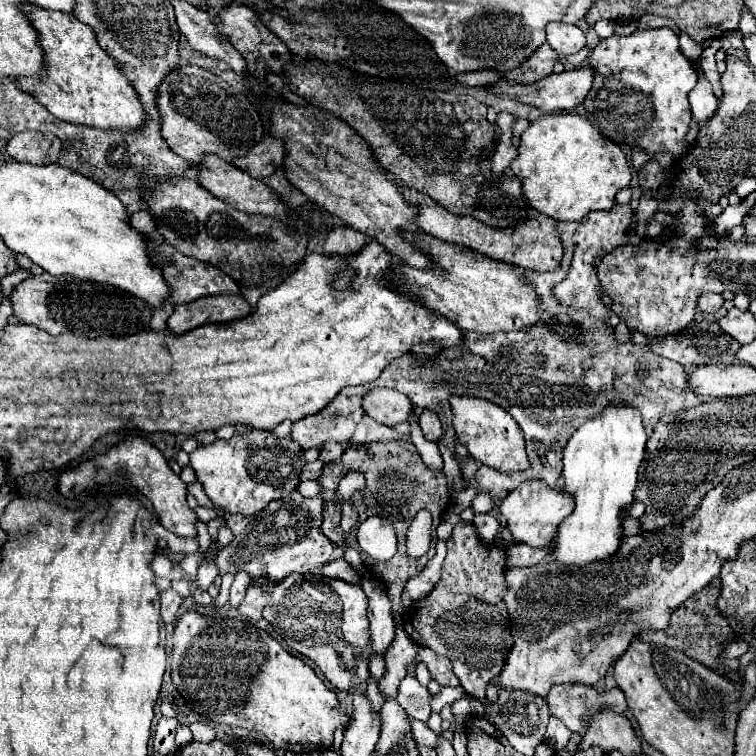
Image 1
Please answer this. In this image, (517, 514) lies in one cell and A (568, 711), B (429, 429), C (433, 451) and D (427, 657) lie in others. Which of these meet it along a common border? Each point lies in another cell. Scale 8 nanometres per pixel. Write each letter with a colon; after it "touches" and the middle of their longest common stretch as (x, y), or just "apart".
A: apart
B: apart
C: apart
D: apart

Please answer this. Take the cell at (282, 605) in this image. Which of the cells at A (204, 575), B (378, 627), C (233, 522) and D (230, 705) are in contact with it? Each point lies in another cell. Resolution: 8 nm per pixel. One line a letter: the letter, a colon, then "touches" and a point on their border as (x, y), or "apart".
A: apart
B: touches (369, 629)
C: touches (296, 572)
D: touches (331, 685)

